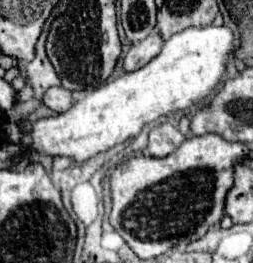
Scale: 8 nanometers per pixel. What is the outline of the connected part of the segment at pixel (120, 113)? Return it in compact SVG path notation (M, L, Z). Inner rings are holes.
M227 26L187 28L171 36L163 50L143 68L127 72L117 80L87 92L67 112L53 118L43 118L33 124L33 130L23 136L23 150L35 148L47 156L69 156L77 162L113 148L141 132L141 128L159 116L175 110L185 110L213 92L225 72L227 56L233 52L233 32Z

